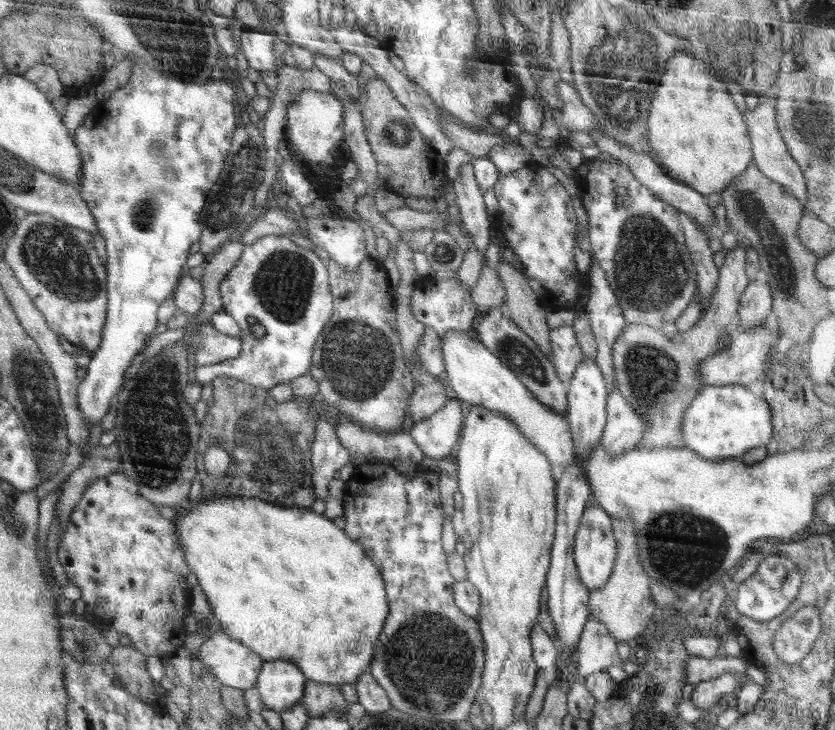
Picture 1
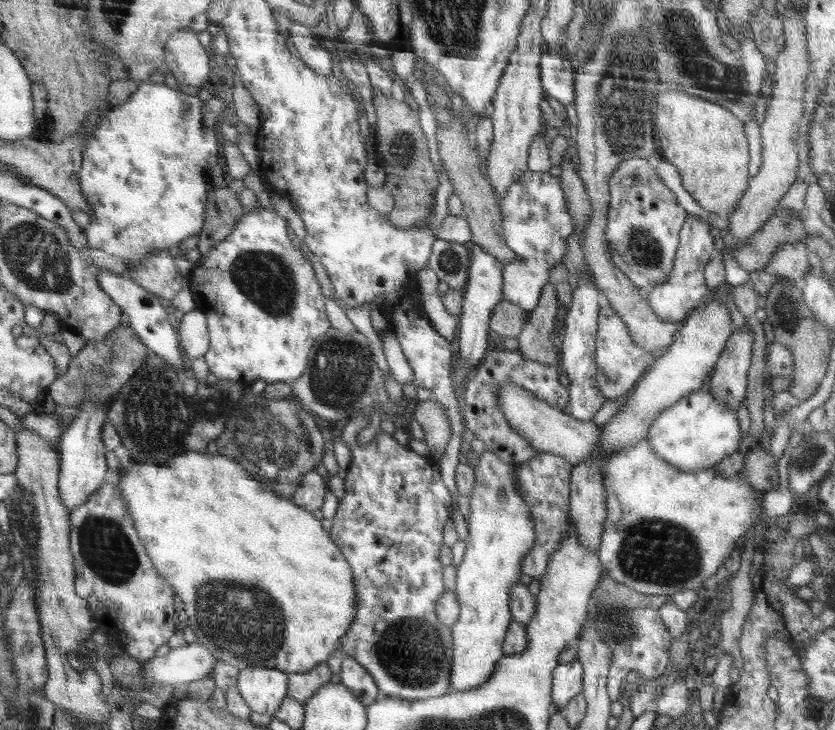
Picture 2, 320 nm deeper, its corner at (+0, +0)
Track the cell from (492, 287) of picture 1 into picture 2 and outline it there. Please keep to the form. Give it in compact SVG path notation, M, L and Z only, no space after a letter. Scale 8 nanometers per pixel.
M503 299L494 307L489 328L500 336L517 338L526 322L530 320L528 316L530 316L530 311Z

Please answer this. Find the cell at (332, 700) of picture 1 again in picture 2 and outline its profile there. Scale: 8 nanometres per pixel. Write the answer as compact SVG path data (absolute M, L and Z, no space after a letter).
M324 662L303 673L288 674L290 686L287 697L302 703L312 699L324 685L330 683L332 673L331 667Z

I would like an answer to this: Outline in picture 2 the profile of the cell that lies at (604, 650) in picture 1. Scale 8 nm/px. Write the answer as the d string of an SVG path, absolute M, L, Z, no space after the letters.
M579 660L561 663L555 668L554 698L557 710L563 710L571 698L583 690L583 666Z

